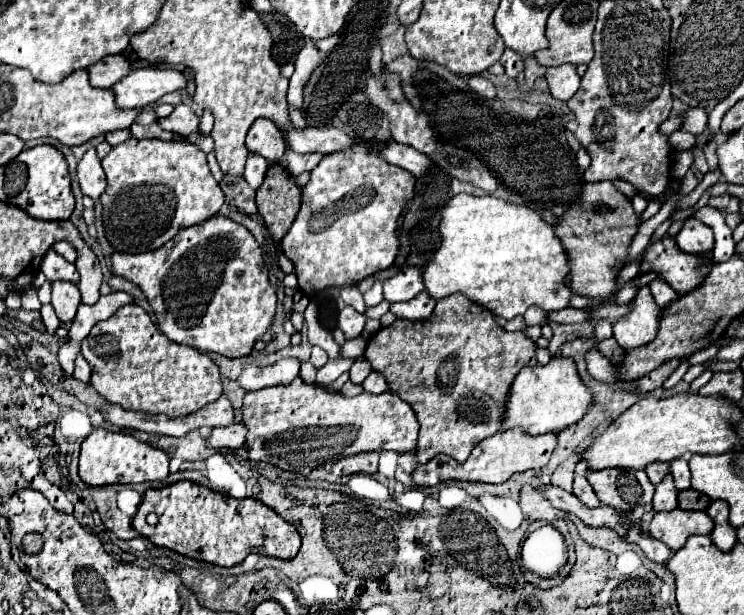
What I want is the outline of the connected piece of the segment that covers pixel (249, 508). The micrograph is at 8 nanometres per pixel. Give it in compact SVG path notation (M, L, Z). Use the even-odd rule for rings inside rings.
M186 480L164 486L160 490L148 488L136 516L132 518L132 528L156 546L164 546L168 550L216 566L236 566L248 554L264 554L288 560L298 554L302 542L296 528L282 520L260 500L226 498L208 490L206 486L198 486ZM148 514L156 514L158 522L148 524Z

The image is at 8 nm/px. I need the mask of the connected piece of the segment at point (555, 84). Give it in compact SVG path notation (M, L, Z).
M560 64L548 68L546 80L548 80L550 94L558 100L570 100L580 86L580 76L576 72L576 66L572 64Z

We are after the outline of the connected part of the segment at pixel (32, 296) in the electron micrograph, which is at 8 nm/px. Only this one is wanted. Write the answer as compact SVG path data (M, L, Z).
M34 286L24 288L24 292L20 292L20 296L22 296L22 308L24 310L38 310L40 308L40 300L38 300Z

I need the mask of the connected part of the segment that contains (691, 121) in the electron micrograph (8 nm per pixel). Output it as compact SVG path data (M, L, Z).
M688 108L682 114L680 130L682 132L690 132L690 134L698 134L698 132L704 130L706 122L708 122L708 112L704 108Z

